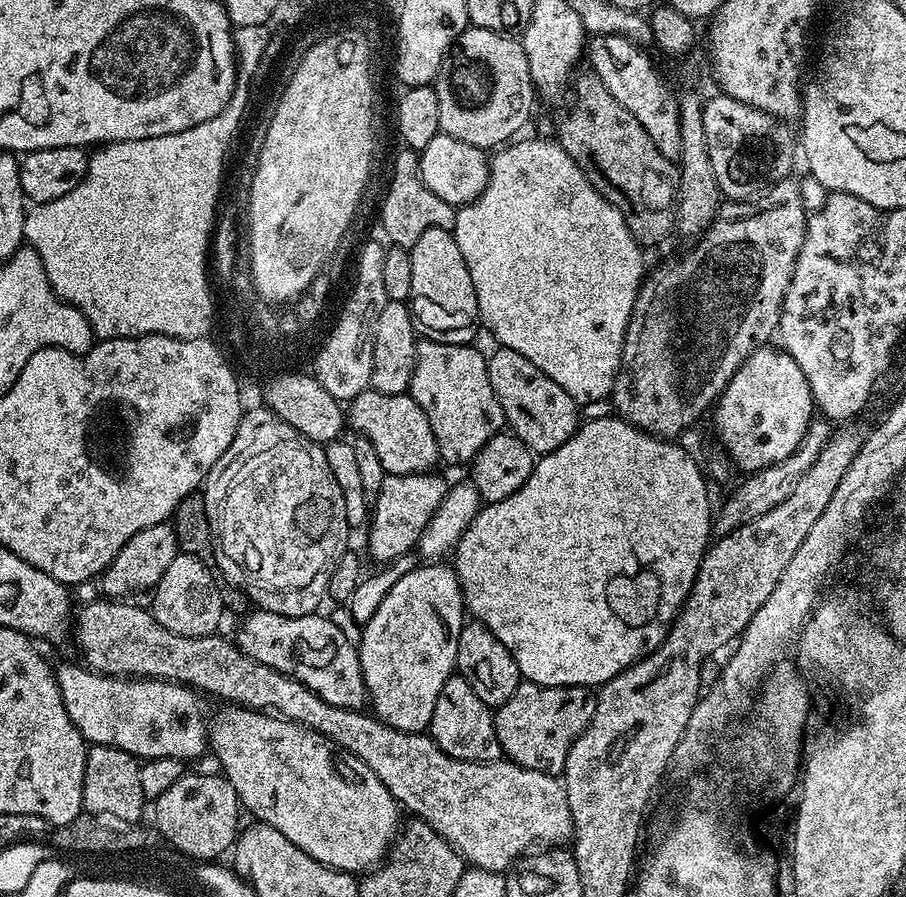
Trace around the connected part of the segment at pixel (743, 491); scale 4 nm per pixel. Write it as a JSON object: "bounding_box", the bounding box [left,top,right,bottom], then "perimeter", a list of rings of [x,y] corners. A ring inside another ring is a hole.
{"bounding_box":[714,418,829,534],"perimeter":[[[824,418],[813,419],[812,425],[808,427],[802,442],[798,446],[798,450],[794,450],[794,454],[790,454],[790,458],[786,458],[769,468],[751,473],[733,490],[732,497],[721,508],[719,505],[714,516],[715,531],[720,534],[733,532],[738,526],[766,514],[771,508],[778,506],[778,502],[786,502],[786,498],[790,498],[790,494],[794,490],[794,482],[798,482],[798,478],[802,478],[802,474],[814,464],[814,458],[828,444],[829,435],[829,421]]]}

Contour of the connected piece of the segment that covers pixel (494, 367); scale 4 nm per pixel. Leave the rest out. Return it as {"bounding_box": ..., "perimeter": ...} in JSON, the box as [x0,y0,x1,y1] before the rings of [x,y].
{"bounding_box":[488,346,582,454],"perimeter":[[[500,346],[497,352],[488,352],[488,377],[490,386],[494,386],[494,394],[504,411],[505,425],[512,435],[517,436],[534,454],[543,454],[558,450],[562,442],[566,442],[576,433],[582,416],[579,416],[578,406],[554,378],[542,374],[530,358],[522,358],[514,350]]]}

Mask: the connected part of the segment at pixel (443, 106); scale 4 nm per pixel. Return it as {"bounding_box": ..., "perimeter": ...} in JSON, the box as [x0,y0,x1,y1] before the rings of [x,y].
{"bounding_box":[434,26,538,150],"perimeter":[[[471,26],[456,39],[451,50],[445,54],[434,87],[438,94],[438,122],[441,133],[485,150],[499,149],[520,134],[515,132],[523,130],[524,123],[532,116],[532,103],[538,100],[537,90],[530,78],[530,66],[526,62],[523,43],[512,34]]]}

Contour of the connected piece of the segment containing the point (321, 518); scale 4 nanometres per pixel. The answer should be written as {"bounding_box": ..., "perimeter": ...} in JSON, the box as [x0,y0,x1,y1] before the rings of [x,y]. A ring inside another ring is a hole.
{"bounding_box":[202,407,350,616],"perimeter":[[[259,407],[252,408],[249,412],[247,409],[241,415],[240,425],[234,434],[234,442],[230,442],[230,446],[224,451],[222,458],[218,458],[218,462],[214,462],[214,466],[208,471],[208,476],[202,485],[204,509],[208,525],[212,531],[212,539],[215,547],[220,547],[215,567],[217,569],[220,567],[224,571],[225,578],[228,579],[225,581],[229,585],[241,588],[257,609],[283,616],[310,616],[319,609],[316,607],[320,603],[325,603],[330,574],[334,574],[334,566],[338,566],[338,558],[342,558],[342,554],[349,551],[350,548],[350,544],[348,544],[350,529],[346,522],[346,502],[342,502],[342,489],[338,486],[338,481],[335,480],[330,465],[326,463],[323,447],[315,444],[310,438],[306,438],[298,430],[294,430],[294,426],[290,426],[285,420],[278,418],[268,407]]]}

